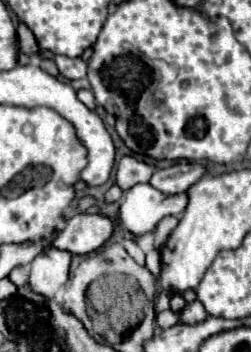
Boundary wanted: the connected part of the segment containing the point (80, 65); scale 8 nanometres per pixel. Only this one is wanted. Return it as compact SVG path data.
M56 56L54 58L60 74L68 80L78 80L78 78L86 78L86 68L88 64L82 58L68 58L68 56Z

